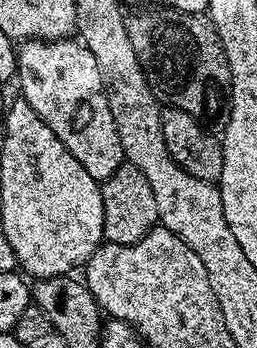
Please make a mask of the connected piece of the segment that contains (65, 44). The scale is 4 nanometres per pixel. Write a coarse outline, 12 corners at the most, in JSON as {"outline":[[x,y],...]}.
{"outline":[[18,47],[19,94],[98,181],[126,161],[94,53]]}

